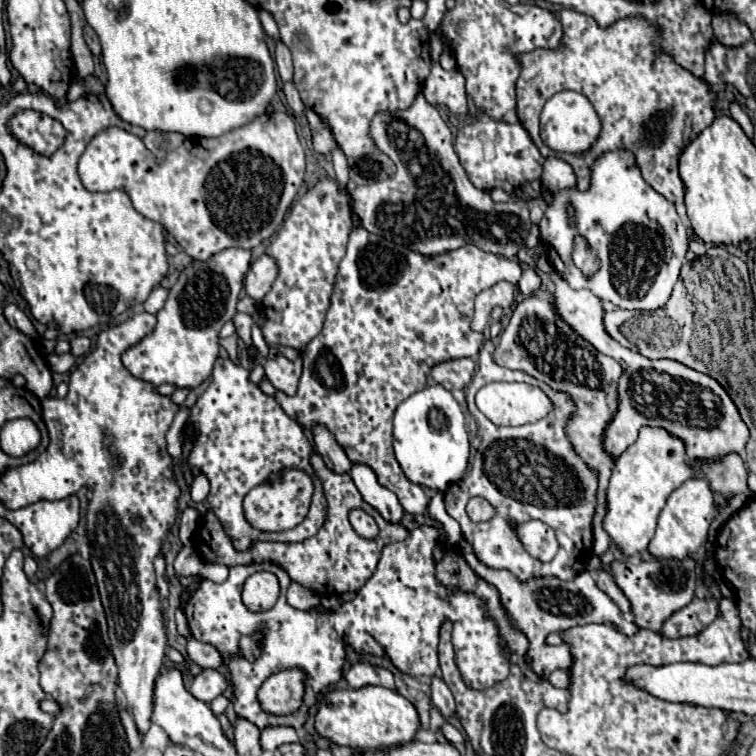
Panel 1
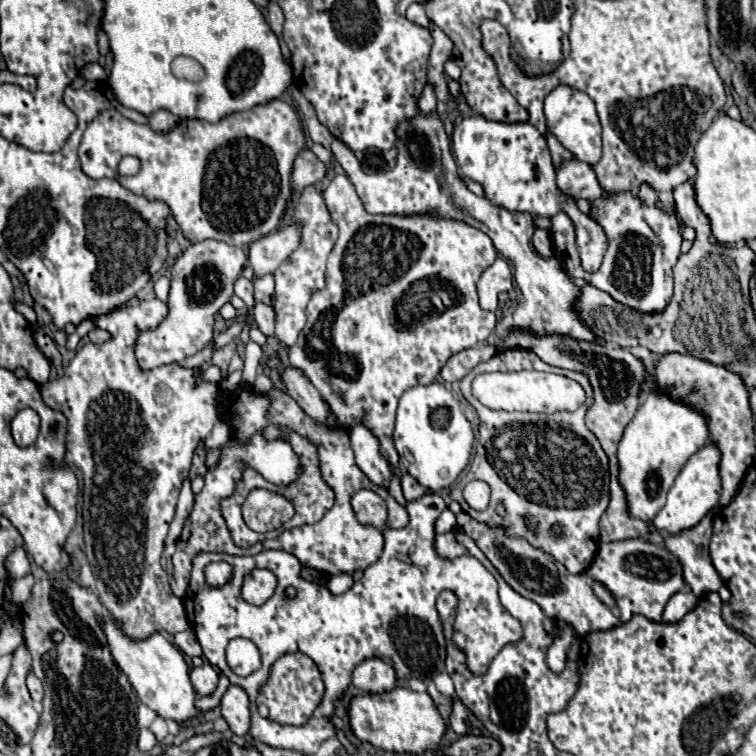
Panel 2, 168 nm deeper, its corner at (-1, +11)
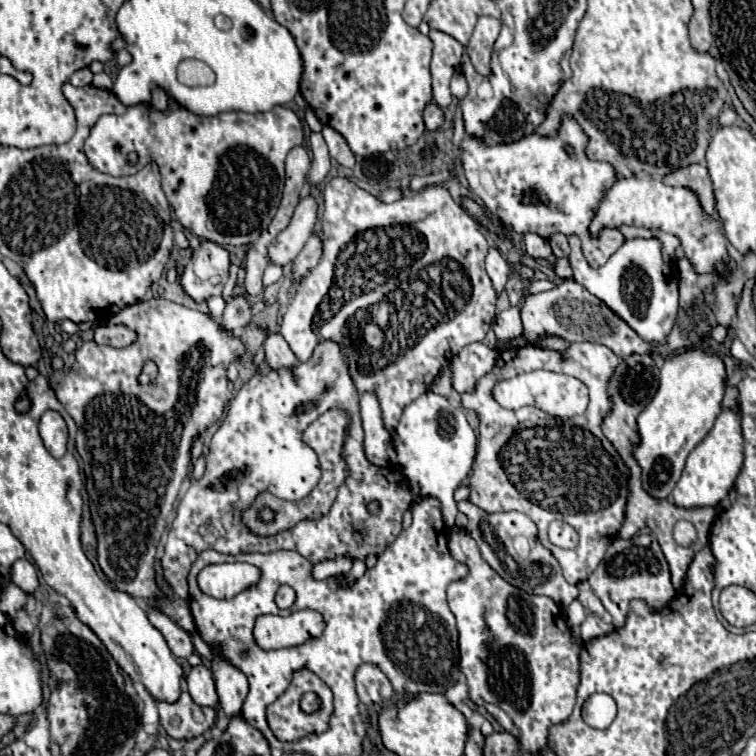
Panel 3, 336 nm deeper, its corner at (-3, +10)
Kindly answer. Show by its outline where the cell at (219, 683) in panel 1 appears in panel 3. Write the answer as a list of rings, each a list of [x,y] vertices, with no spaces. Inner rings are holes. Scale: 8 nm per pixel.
[[[206,665],[192,667],[190,675],[186,677],[186,683],[188,683],[188,691],[190,691],[192,699],[198,705],[208,705],[208,707],[216,707],[218,705],[214,673],[210,673],[210,669]]]

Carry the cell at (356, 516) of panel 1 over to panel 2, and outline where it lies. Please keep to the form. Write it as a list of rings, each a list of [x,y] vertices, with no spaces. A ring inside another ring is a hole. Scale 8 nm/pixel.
[[[360,490],[352,498],[352,508],[358,521],[368,524],[384,532],[384,552],[382,556],[364,570],[364,576],[344,594],[334,596],[326,586],[316,582],[308,582],[300,576],[300,562],[296,556],[284,550],[264,550],[256,556],[230,556],[220,552],[198,552],[194,556],[194,568],[190,576],[190,588],[184,598],[186,614],[192,630],[204,650],[204,656],[210,664],[218,666],[232,684],[240,684],[250,696],[250,736],[256,742],[264,742],[274,748],[284,750],[302,750],[306,754],[314,754],[320,744],[328,738],[336,736],[336,728],[332,724],[334,702],[340,700],[350,686],[350,674],[364,658],[382,658],[394,660],[396,674],[412,676],[418,680],[426,680],[444,672],[446,658],[446,638],[442,630],[442,622],[436,610],[436,598],[442,590],[452,590],[460,598],[454,642],[460,648],[468,650],[468,666],[472,672],[480,674],[490,664],[492,656],[500,652],[500,648],[512,640],[520,640],[520,622],[508,612],[498,600],[498,588],[494,576],[474,558],[460,556],[454,560],[440,558],[434,550],[434,522],[440,512],[446,508],[444,500],[434,494],[420,496],[414,502],[408,502],[410,522],[402,530],[388,530],[387,507],[384,500],[372,490]],[[210,562],[228,562],[234,566],[234,578],[224,588],[208,588],[204,584],[204,566]],[[256,568],[270,570],[278,586],[274,594],[262,604],[252,606],[242,598],[242,580]],[[294,586],[298,596],[294,600],[284,598],[284,588]],[[232,638],[248,638],[252,640],[262,654],[262,668],[252,672],[250,676],[236,676],[226,664],[224,650]],[[288,652],[302,652],[310,656],[326,684],[324,700],[320,710],[314,712],[312,722],[302,726],[302,732],[296,732],[294,726],[280,726],[262,718],[256,712],[256,694],[260,686],[268,680],[272,664]]]

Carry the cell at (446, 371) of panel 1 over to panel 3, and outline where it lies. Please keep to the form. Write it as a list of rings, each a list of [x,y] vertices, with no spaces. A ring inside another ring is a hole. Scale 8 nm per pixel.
[[[484,343],[466,345],[450,361],[452,387],[458,393],[472,391],[474,383],[494,367],[496,357],[498,357],[498,353],[494,349],[490,349],[490,347],[486,347]]]

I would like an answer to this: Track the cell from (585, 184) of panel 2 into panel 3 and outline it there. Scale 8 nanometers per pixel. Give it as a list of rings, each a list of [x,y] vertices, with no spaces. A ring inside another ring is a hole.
[[[650,175],[620,179],[610,189],[606,189],[598,213],[590,225],[590,233],[596,235],[602,227],[618,227],[622,223],[644,229],[660,229],[676,235],[686,249],[686,257],[698,273],[714,271],[718,263],[728,261],[726,241],[720,233],[720,223],[716,219],[708,219],[702,213],[698,197],[690,189],[668,187],[660,179],[652,179]]]

